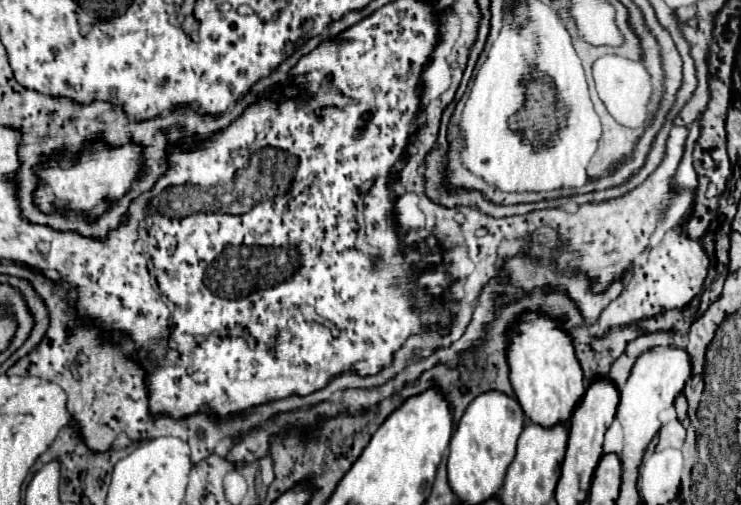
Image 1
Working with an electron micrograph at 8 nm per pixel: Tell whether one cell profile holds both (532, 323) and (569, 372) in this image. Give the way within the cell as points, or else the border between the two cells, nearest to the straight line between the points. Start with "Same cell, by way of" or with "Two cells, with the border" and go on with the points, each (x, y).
Same cell, by way of (551, 351)

